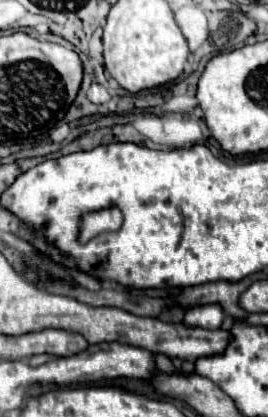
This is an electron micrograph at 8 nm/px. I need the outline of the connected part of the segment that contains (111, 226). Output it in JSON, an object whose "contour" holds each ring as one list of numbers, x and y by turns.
{"contour":[[114,206,104,208,104,210,98,210,98,212,88,212,80,220,78,242,86,244,90,238,98,236,100,232,118,230,120,226,122,226,122,212,118,208,114,208]]}

